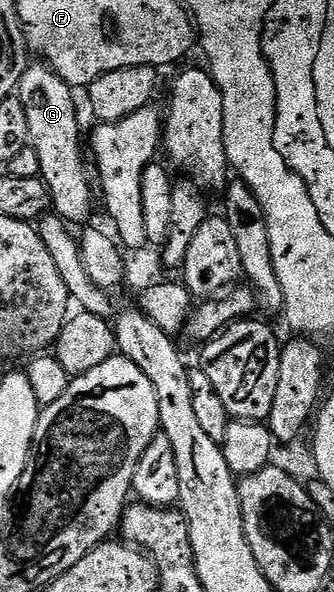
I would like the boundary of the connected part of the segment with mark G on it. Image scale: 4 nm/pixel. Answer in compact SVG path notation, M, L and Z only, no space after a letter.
M31 63L25 68L24 75L21 76L19 96L27 111L29 143L39 159L39 176L44 181L53 200L52 212L66 219L78 217L79 220L85 221L93 209L93 191L95 195L95 189L94 186L93 189L89 186L89 177L85 174L87 153L86 150L85 153L81 150L81 121L77 118L77 101L73 98L73 93L75 93L74 86L68 85L55 70L45 63Z

